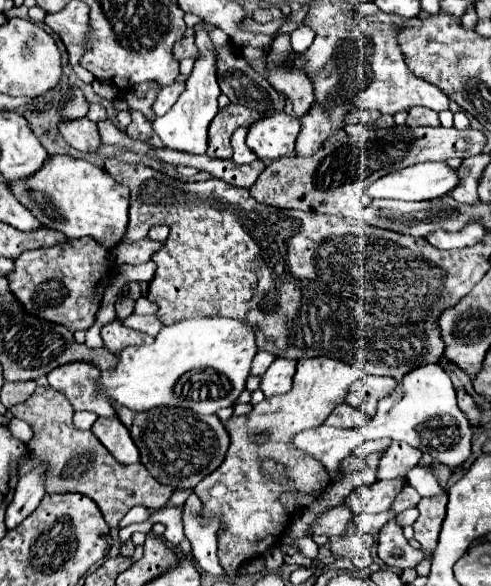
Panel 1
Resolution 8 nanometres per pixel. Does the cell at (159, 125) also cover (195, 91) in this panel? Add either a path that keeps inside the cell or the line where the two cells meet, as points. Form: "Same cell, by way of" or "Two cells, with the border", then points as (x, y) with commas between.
Same cell, by way of (178, 111)

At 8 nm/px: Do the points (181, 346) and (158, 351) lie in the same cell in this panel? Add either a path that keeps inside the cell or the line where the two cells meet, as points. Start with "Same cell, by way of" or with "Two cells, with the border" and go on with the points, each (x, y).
Same cell, by way of (170, 350)

